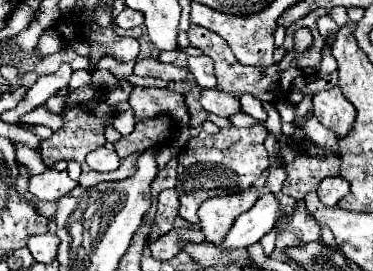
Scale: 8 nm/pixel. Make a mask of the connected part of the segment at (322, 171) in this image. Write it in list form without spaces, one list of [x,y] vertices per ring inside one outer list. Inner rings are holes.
[[[324,148],[324,152],[326,152],[326,160],[324,162],[316,160],[314,156],[310,156],[310,152],[300,152],[294,164],[286,164],[284,162],[282,166],[288,172],[288,180],[284,182],[282,192],[292,196],[292,198],[296,198],[296,200],[302,200],[308,192],[318,188],[322,178],[338,176],[342,160],[338,156],[334,156],[326,148]]]

